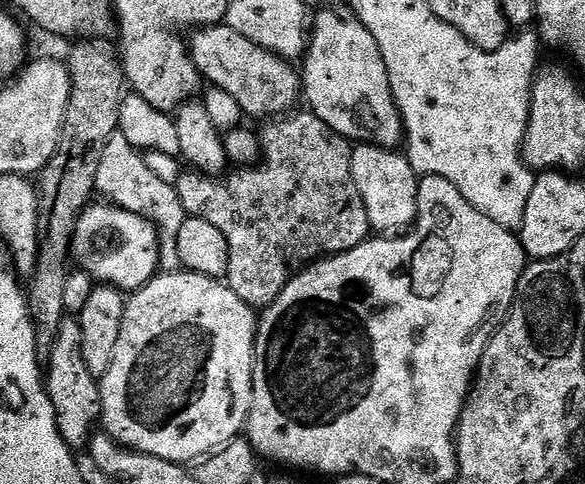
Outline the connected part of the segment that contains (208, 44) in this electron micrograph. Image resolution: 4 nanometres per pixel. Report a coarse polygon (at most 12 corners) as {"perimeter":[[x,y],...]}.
{"perimeter":[[227,23],[191,58],[248,118],[292,112],[301,73]]}

